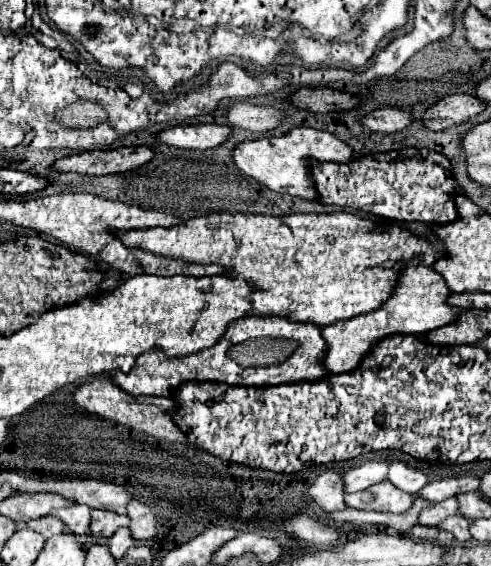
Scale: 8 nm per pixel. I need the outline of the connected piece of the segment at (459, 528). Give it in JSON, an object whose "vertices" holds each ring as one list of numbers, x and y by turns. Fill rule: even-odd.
{"vertices":[[457,514,457,516,451,516,451,518,447,518,445,522,441,522,439,528,451,532,459,544,469,544,469,542,471,542,471,536,469,536,469,524,471,524,471,522,473,522,473,520]]}

